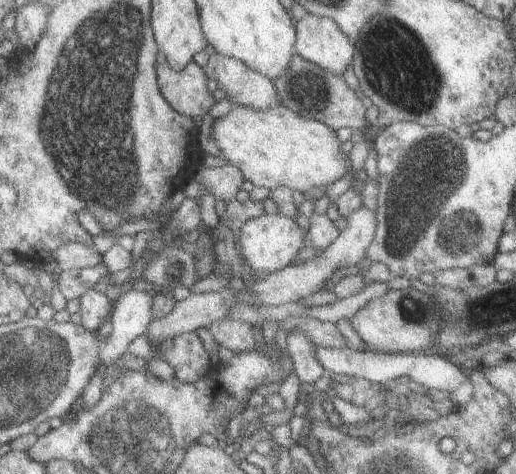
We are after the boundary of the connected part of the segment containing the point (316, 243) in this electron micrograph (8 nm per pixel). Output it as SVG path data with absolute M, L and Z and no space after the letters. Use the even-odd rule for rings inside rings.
M322 195L314 199L313 202L313 212L308 217L309 227L305 230L305 242L311 248L322 250L339 235L340 231L335 228L332 220L327 219L325 215L325 210L332 207L331 201Z

